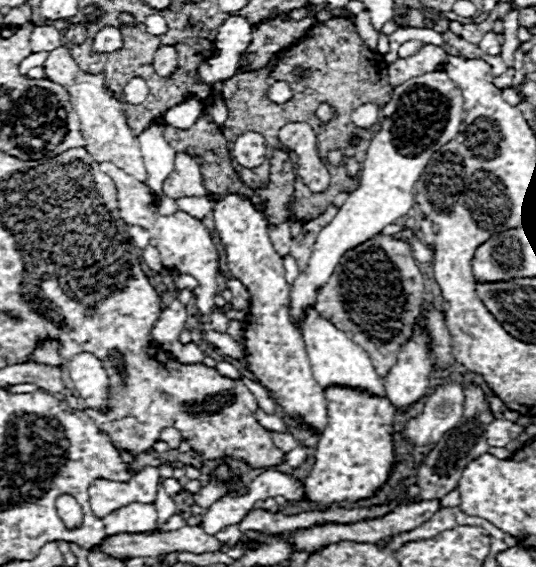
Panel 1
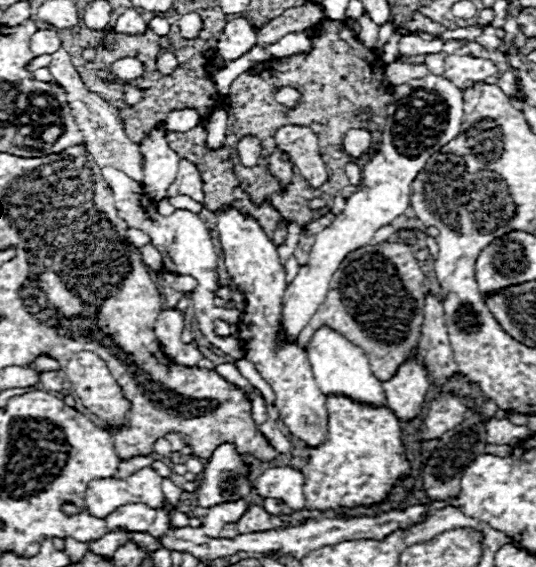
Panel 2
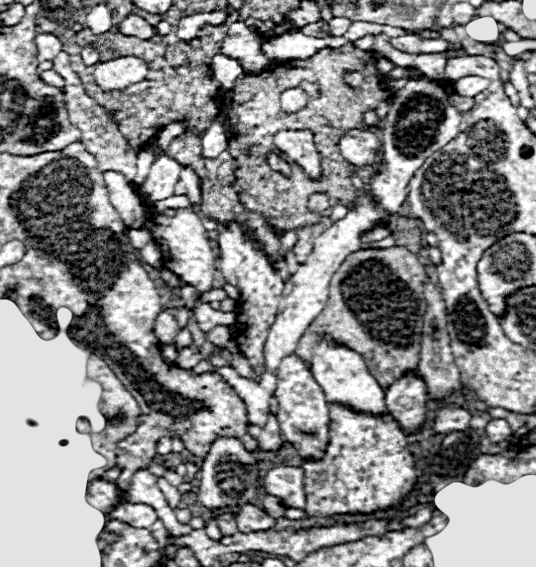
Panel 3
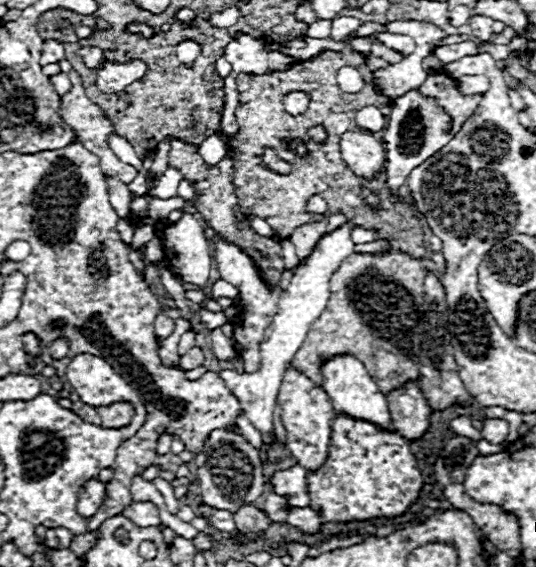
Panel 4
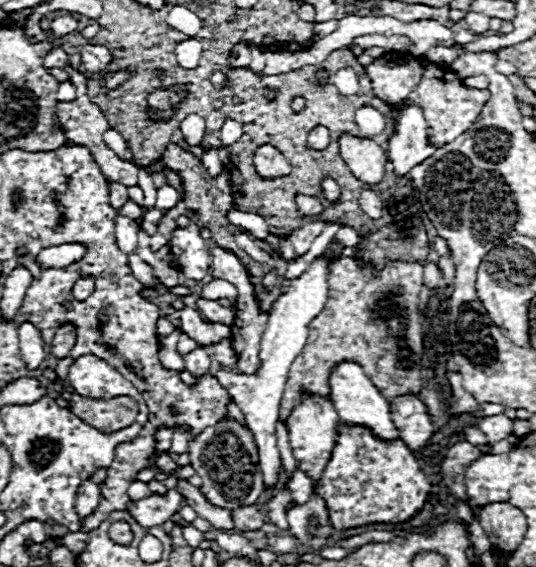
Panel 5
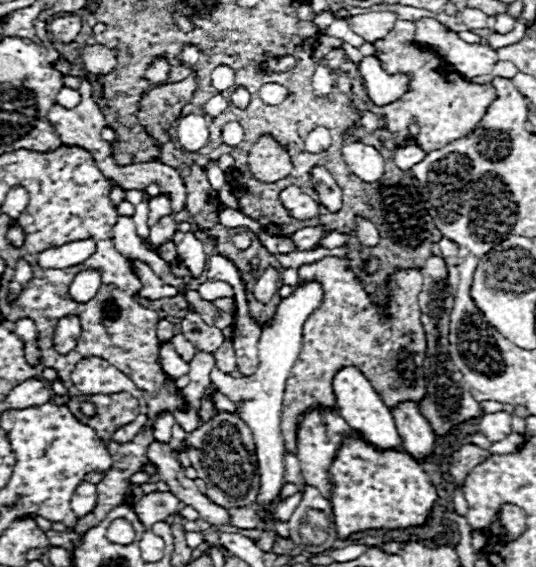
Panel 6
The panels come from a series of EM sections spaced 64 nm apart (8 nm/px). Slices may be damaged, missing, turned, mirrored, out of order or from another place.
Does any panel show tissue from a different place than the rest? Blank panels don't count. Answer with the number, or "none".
none

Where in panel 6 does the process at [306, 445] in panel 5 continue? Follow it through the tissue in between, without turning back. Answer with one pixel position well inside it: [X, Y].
[319, 433]

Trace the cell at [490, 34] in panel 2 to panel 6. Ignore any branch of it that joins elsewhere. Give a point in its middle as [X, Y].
[475, 20]

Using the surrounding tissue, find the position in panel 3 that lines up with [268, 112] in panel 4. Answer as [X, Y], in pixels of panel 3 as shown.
[268, 112]

